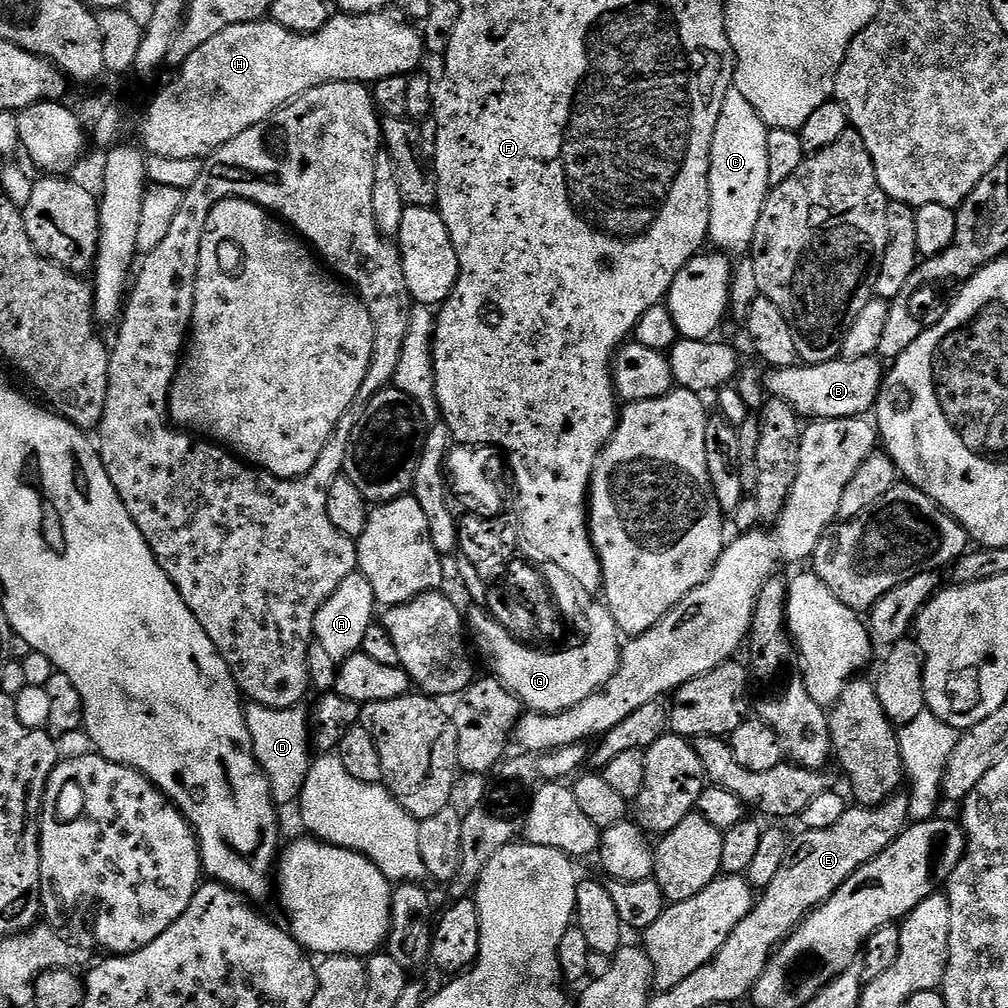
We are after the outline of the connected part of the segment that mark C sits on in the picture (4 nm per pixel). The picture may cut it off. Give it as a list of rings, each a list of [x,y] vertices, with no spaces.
[[[735,87],[722,102],[714,142],[710,146],[710,230],[708,239],[724,254],[747,253],[752,246],[754,229],[770,191],[770,169],[766,138],[769,127],[754,106]]]

